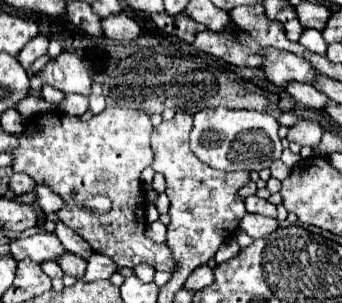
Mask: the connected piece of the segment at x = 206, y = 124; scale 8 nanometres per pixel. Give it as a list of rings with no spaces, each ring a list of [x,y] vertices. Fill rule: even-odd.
[[[210,107],[194,115],[194,127],[190,131],[190,147],[196,157],[200,157],[214,169],[260,171],[264,167],[270,167],[282,153],[278,127],[280,127],[278,121],[266,113],[248,109]]]

